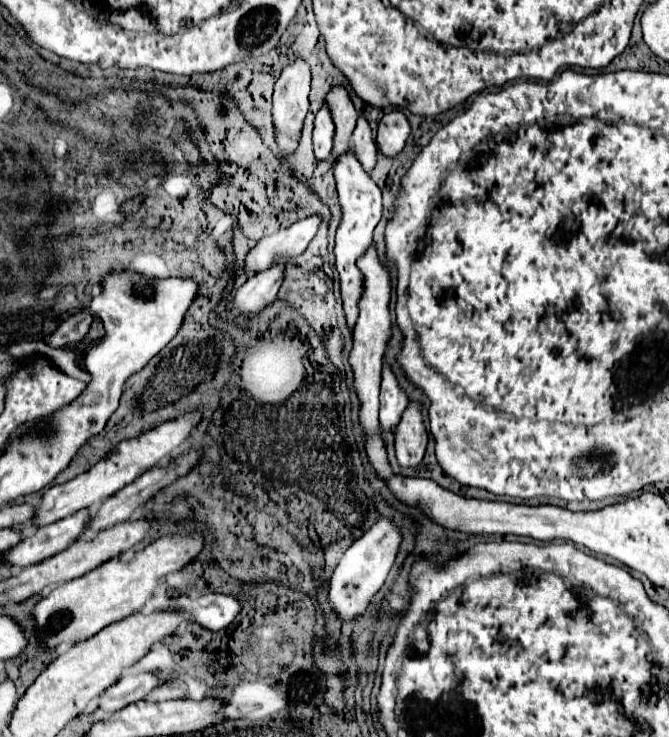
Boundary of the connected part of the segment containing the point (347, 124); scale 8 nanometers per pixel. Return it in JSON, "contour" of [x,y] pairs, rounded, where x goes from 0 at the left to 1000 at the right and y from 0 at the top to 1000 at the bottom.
{"contour":[[[514,118],[496,121],[496,126],[490,126],[490,132],[487,132],[487,140],[493,145],[493,156],[496,156],[496,164],[502,172],[499,199],[496,199],[496,210],[490,216],[499,227],[499,221],[523,202],[523,183],[532,172],[535,153],[532,153],[532,148],[520,132],[520,123]]]}

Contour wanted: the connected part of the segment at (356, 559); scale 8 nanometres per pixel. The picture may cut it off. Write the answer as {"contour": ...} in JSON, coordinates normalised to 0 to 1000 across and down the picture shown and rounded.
{"contour":[[[568,704],[520,742],[520,748],[511,753],[508,764],[502,767],[502,772],[496,777],[493,799],[490,799],[493,824],[502,829],[502,837],[508,843],[526,843],[529,837],[544,832],[550,815],[574,794],[580,775],[586,772],[586,764],[595,753],[598,734],[601,734],[598,718],[583,704]]]}

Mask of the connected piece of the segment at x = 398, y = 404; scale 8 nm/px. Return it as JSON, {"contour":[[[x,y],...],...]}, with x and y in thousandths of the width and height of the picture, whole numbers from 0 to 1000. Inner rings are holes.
{"contour":[[[574,498],[571,533],[568,533],[568,577],[580,585],[589,585],[607,552],[610,552],[610,541],[604,531],[595,525],[595,517],[586,509],[586,503]]]}

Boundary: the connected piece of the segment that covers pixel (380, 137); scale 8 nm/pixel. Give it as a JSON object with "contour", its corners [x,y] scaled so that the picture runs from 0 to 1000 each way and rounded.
{"contour":[[[598,151],[577,153],[565,170],[565,183],[562,183],[565,205],[574,213],[592,213],[604,202],[610,183],[613,183],[613,170],[604,153]]]}

